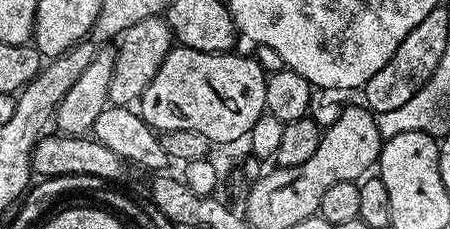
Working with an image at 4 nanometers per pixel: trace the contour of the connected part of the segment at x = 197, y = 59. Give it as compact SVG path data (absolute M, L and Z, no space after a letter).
M176 45L139 98L138 115L156 132L192 130L201 132L212 144L251 132L267 108L267 74L257 59L239 53L197 52L188 46Z

